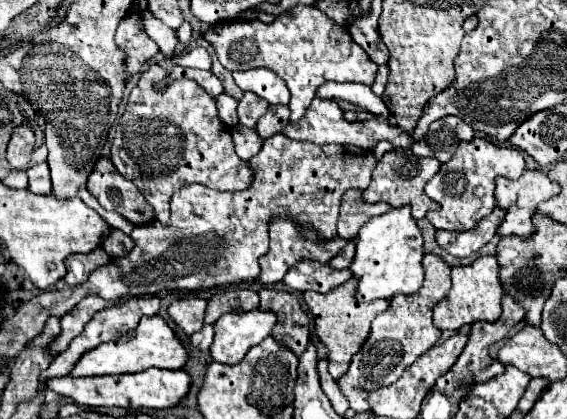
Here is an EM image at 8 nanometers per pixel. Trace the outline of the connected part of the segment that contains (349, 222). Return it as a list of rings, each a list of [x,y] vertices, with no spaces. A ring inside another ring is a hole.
[[[350,189],[342,197],[340,217],[338,217],[338,235],[344,239],[354,239],[360,227],[376,215],[382,215],[390,209],[388,203],[366,203],[360,189]]]

